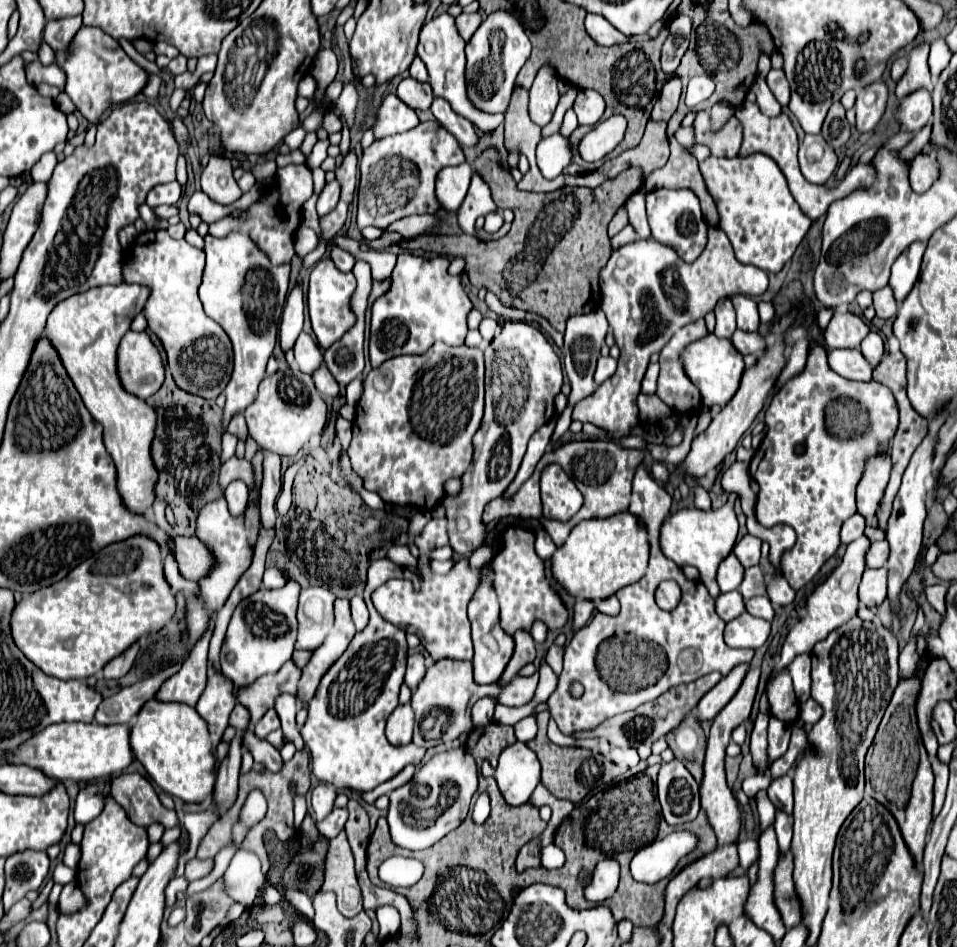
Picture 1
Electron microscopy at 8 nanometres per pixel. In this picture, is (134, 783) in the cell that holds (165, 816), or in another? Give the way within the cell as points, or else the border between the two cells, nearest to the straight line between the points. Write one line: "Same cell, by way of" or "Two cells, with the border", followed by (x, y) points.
Same cell, by way of (150, 798)

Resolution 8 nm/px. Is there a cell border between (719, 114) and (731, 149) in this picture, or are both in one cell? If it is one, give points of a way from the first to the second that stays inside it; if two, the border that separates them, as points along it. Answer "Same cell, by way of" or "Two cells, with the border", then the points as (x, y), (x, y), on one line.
Two cells, with the border (708, 109), (709, 128), (711, 132), (717, 132), (717, 130), (722, 130), (724, 128), (725, 122), (727, 122), (729, 118), (735, 116)

